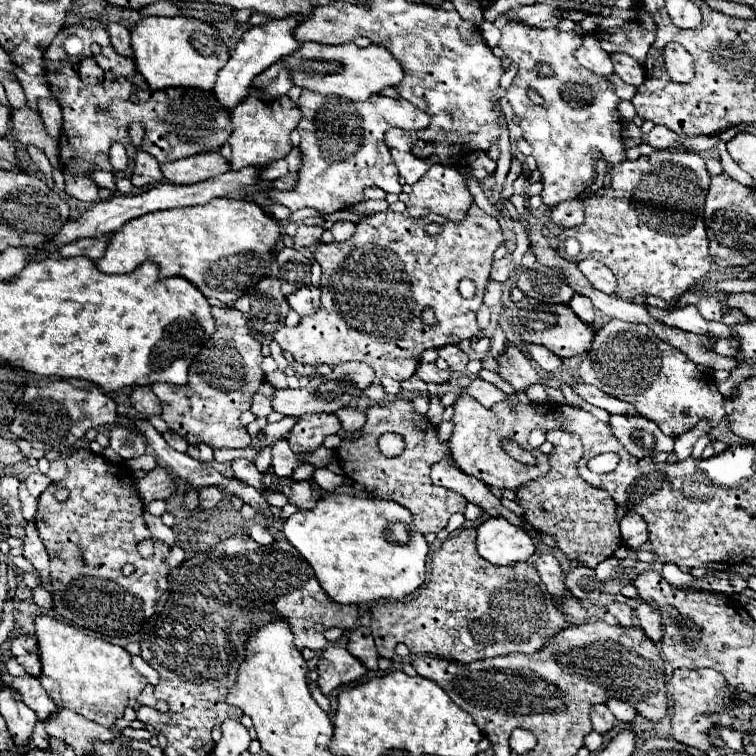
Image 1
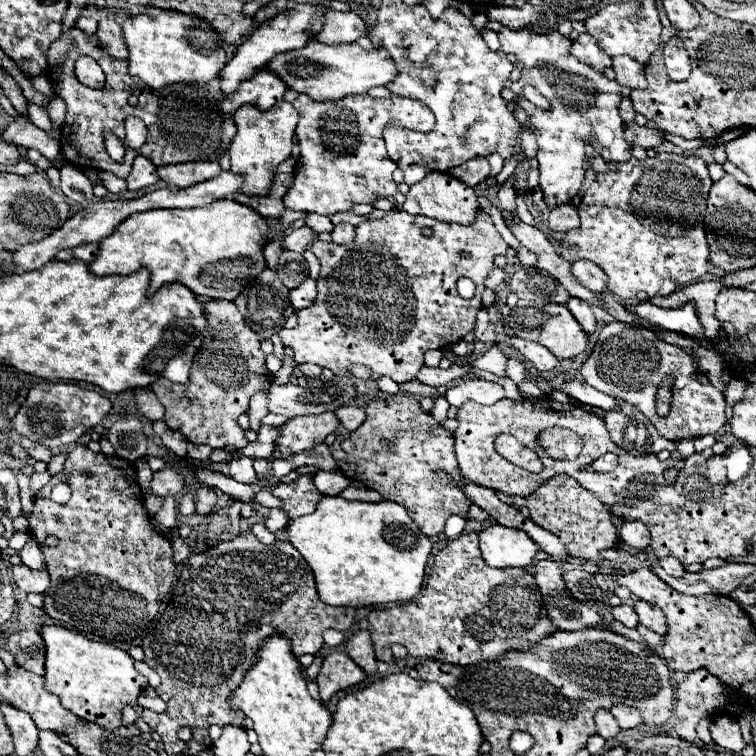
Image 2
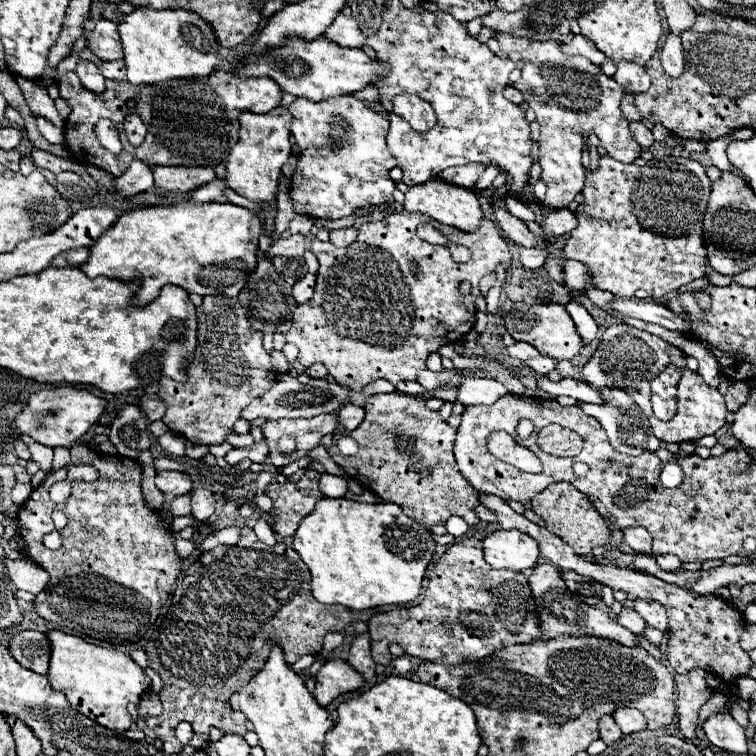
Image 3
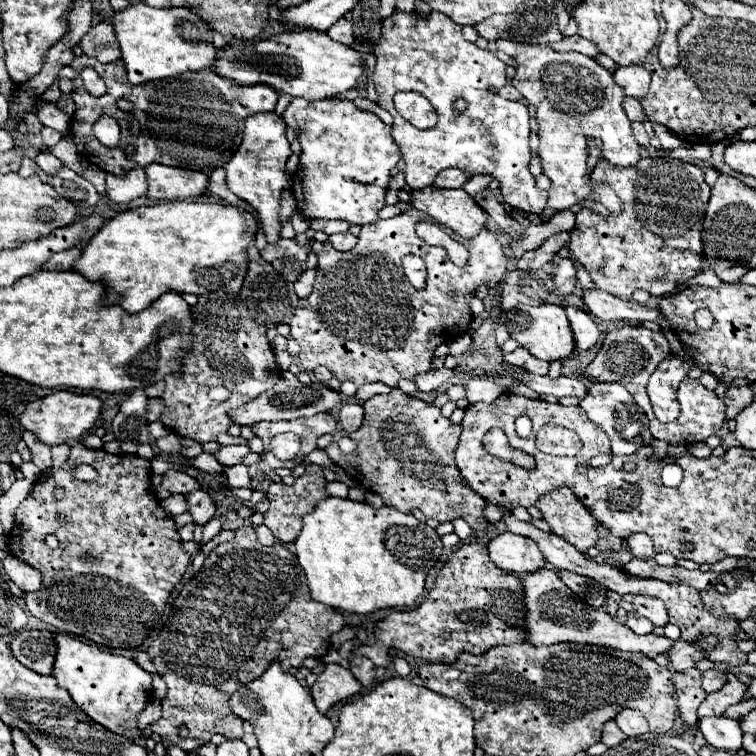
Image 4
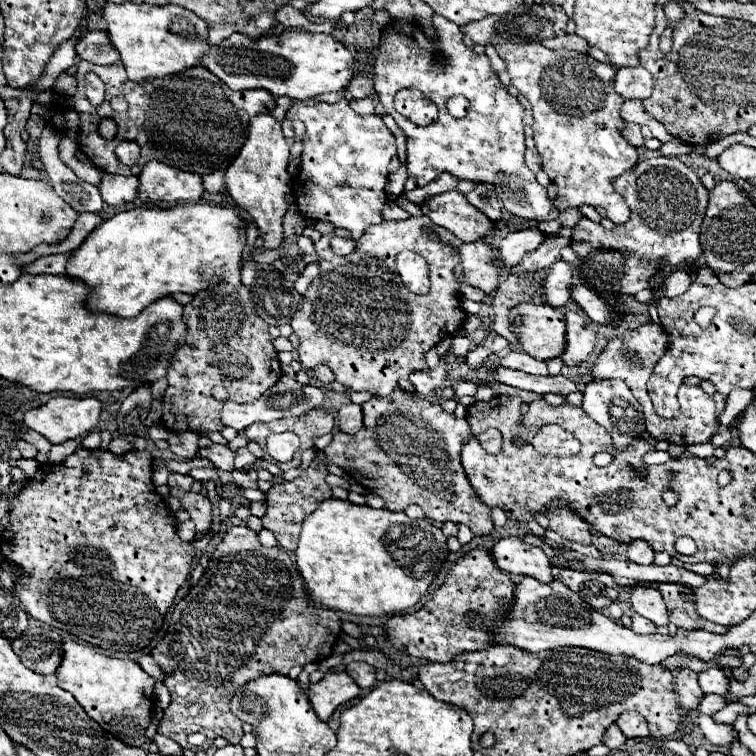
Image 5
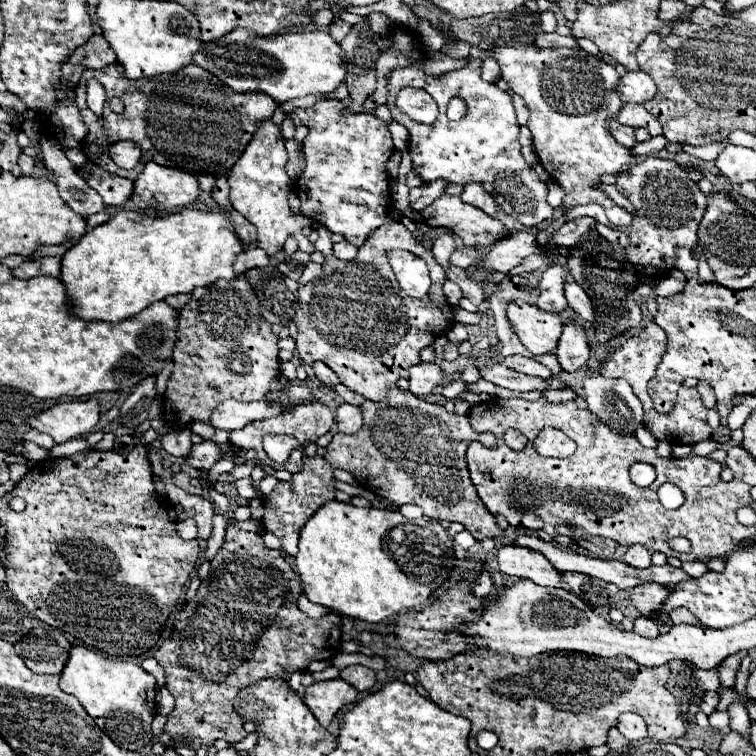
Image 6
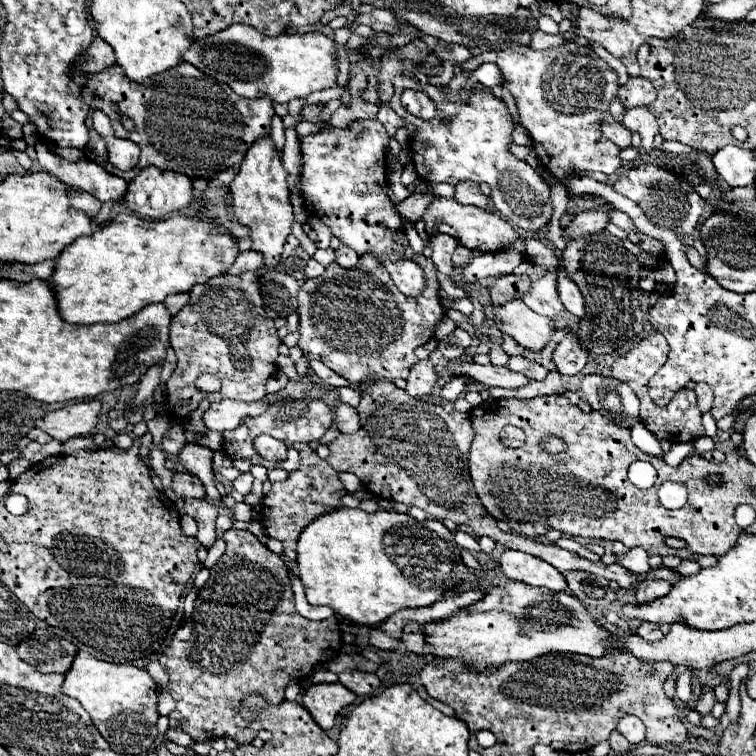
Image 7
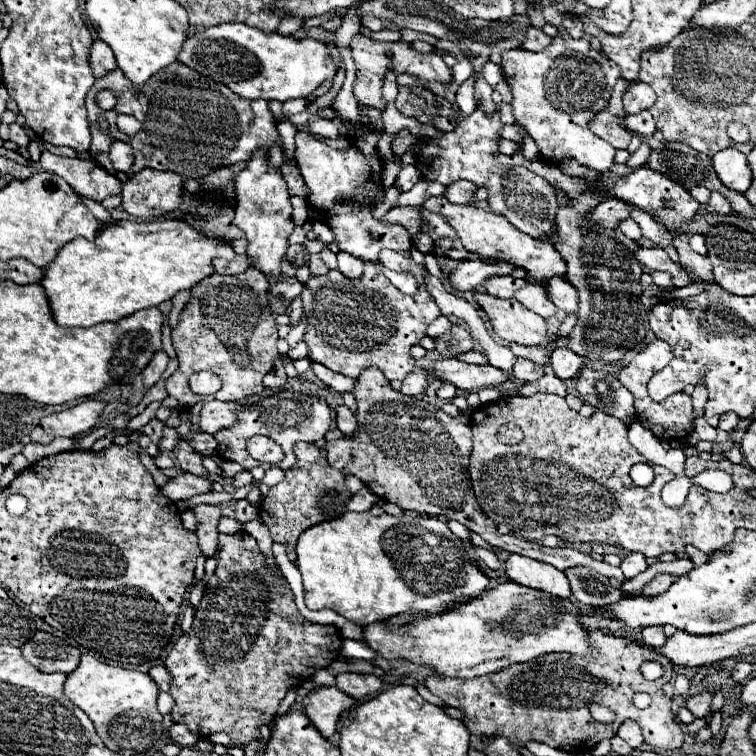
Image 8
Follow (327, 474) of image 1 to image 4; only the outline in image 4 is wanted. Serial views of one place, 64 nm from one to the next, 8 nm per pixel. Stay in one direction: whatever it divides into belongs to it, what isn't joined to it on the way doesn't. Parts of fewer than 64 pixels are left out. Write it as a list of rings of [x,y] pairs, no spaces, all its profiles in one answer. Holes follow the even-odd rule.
[[[338,480],[326,482],[326,490],[330,496],[336,496],[336,498],[346,498],[346,494],[348,494],[348,486],[344,482],[338,482]]]

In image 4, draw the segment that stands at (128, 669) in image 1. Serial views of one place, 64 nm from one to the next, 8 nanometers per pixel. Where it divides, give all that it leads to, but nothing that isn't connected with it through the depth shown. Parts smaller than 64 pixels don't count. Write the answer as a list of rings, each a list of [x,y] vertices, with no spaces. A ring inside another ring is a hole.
[[[56,634],[56,660],[52,676],[60,688],[68,690],[74,704],[80,706],[92,720],[126,738],[138,738],[142,732],[136,724],[138,712],[146,706],[150,696],[152,676],[142,670],[132,658],[110,654],[94,644],[84,644],[70,634]]]

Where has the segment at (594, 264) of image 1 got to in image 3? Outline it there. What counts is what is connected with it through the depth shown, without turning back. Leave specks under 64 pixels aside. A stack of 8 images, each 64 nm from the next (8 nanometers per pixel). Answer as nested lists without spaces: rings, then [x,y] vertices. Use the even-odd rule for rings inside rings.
[[[564,260],[564,282],[572,290],[586,290],[590,284],[594,284],[588,266],[580,264],[578,260]]]

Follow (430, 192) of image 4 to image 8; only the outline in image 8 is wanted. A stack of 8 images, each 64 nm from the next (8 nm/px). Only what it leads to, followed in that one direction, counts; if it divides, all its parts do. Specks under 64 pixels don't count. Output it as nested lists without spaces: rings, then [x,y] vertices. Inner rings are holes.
[[[430,196],[424,202],[424,208],[428,212],[436,212],[436,214],[446,216],[450,226],[458,232],[462,246],[468,252],[478,254],[480,258],[494,258],[494,260],[512,262],[520,268],[526,268],[528,274],[534,278],[552,278],[552,276],[566,274],[564,258],[556,252],[556,248],[550,242],[542,242],[542,240],[530,238],[528,234],[522,234],[500,214],[482,210],[482,208],[474,208],[474,206],[456,206],[452,202],[448,202],[444,196]]]

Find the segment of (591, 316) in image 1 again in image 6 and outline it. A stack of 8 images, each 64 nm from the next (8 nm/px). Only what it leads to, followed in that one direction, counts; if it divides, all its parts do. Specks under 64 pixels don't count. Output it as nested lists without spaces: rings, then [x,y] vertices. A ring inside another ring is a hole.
[[[570,320],[564,326],[562,338],[556,348],[556,358],[560,366],[568,372],[574,372],[586,364],[590,356],[590,344],[588,344],[588,330],[580,326],[578,322]]]

